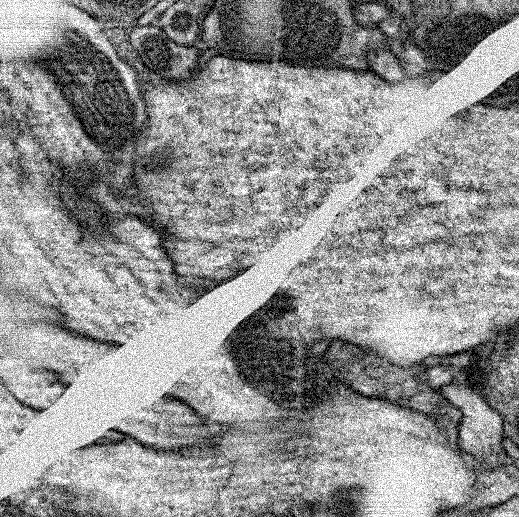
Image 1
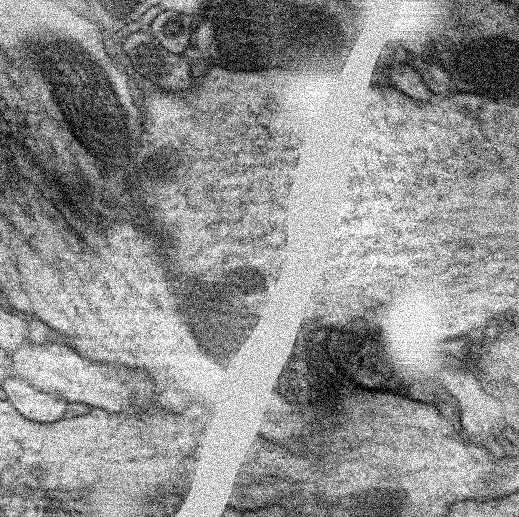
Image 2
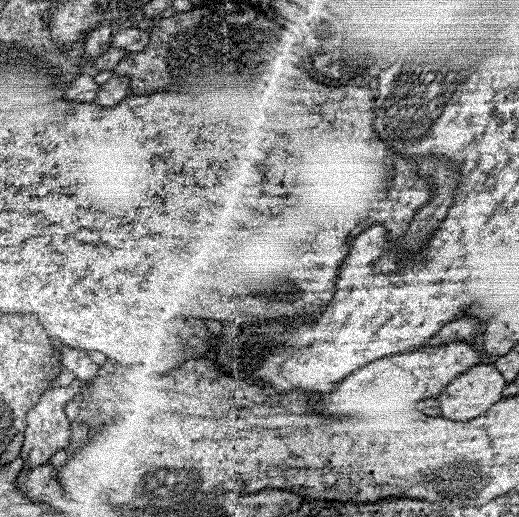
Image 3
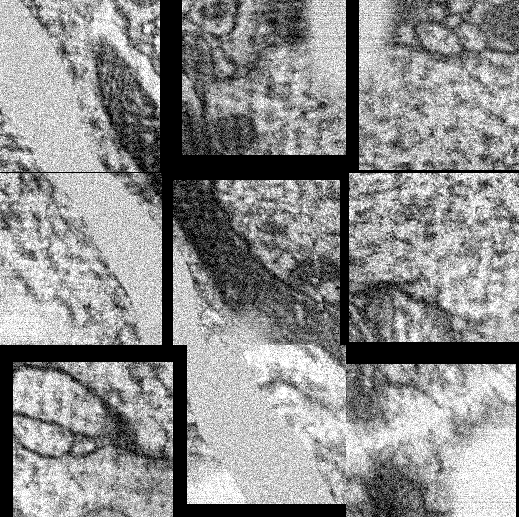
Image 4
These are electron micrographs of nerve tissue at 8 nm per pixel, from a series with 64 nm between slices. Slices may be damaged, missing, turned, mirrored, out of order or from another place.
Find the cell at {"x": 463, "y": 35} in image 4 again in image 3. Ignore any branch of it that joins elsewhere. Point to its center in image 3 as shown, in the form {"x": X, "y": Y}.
{"x": 85, "y": 90}

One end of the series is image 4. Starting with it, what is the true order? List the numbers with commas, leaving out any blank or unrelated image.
4, 2, 1, 3

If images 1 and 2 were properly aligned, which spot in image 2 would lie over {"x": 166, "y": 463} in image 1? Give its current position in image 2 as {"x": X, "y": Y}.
{"x": 129, "y": 431}

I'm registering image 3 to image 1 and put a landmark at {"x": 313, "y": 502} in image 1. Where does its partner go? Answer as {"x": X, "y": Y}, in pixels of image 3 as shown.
{"x": 216, "y": 483}

